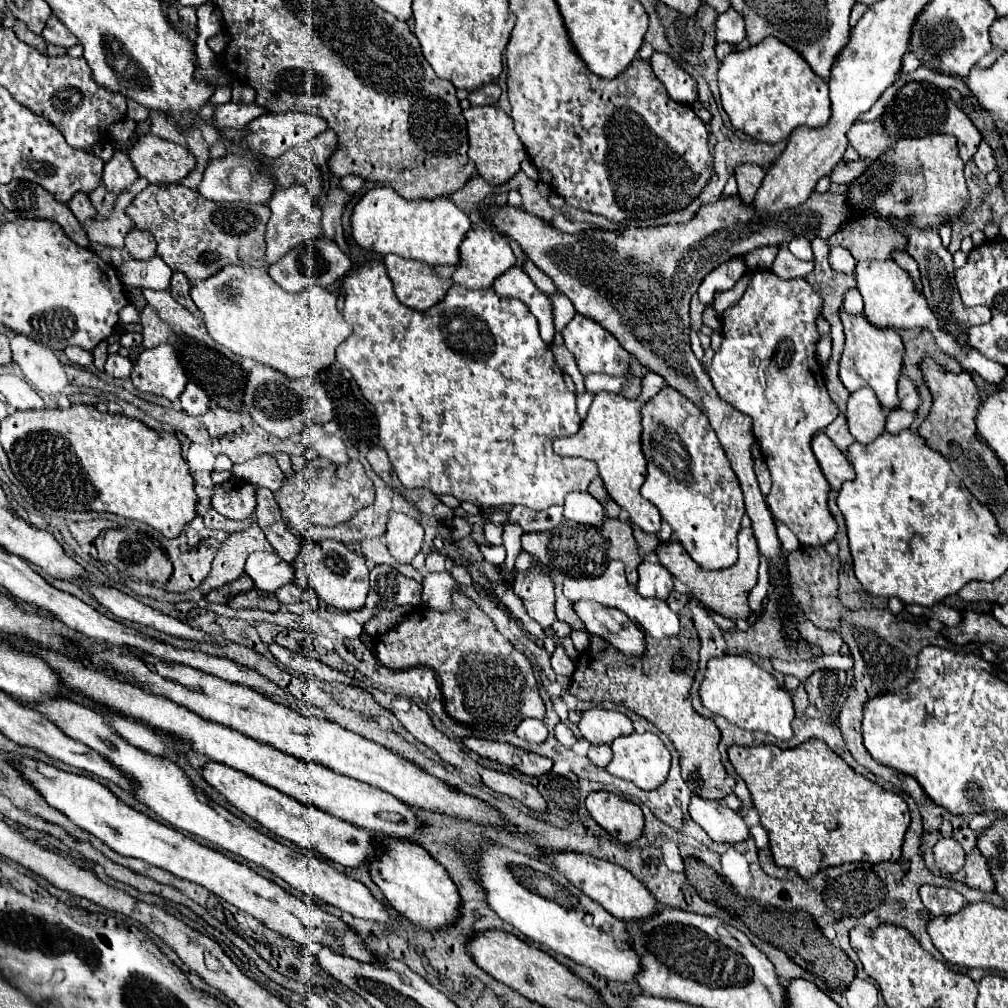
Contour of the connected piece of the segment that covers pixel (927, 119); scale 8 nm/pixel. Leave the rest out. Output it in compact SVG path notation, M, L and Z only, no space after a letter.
M910 82L898 90L898 96L884 108L882 122L888 134L896 138L916 138L916 136L928 136L928 134L952 134L958 138L960 158L962 162L970 162L976 154L976 148L982 140L978 128L972 124L972 120L956 106L956 102L950 98L950 94L934 84L920 84Z

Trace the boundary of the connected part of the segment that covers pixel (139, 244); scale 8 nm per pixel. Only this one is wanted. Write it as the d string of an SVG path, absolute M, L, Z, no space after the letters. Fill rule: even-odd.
M132 228L126 236L126 250L136 260L148 260L156 254L156 240L152 240L150 232L140 232L138 228Z

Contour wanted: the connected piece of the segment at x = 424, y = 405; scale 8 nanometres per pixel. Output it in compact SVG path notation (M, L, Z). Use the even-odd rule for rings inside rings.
M378 258L364 260L364 264L356 266L352 272L348 272L344 282L342 282L342 290L344 290L344 298L346 298L342 314L344 314L344 320L348 324L352 324L354 332L338 346L336 358L344 368L348 368L352 372L364 398L370 404L374 404L378 426L380 426L380 436L378 436L380 446L388 452L388 458L394 466L394 472L398 474L400 482L406 488L428 488L436 496L450 494L450 496L458 498L460 502L466 500L466 502L472 502L480 508L522 504L522 506L528 506L532 510L546 510L554 504L562 506L564 496L568 492L574 492L574 490L586 492L590 480L598 476L596 464L590 460L584 460L584 458L562 458L562 456L554 454L554 450L552 450L552 442L556 438L572 436L582 426L582 418L576 412L576 394L566 388L564 378L562 378L562 370L558 368L548 344L540 338L536 318L532 316L532 312L528 312L528 306L522 300L496 296L496 292L492 288L468 290L464 286L454 284L440 304L432 306L426 312L414 312L412 308L400 304L400 300L396 298L396 294L392 290L392 280L386 274L386 266Z

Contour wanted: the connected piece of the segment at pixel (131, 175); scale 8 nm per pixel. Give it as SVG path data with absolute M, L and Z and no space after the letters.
M114 150L114 156L104 164L102 182L108 190L120 194L122 190L130 188L130 184L138 178L138 172L132 166L126 150Z

